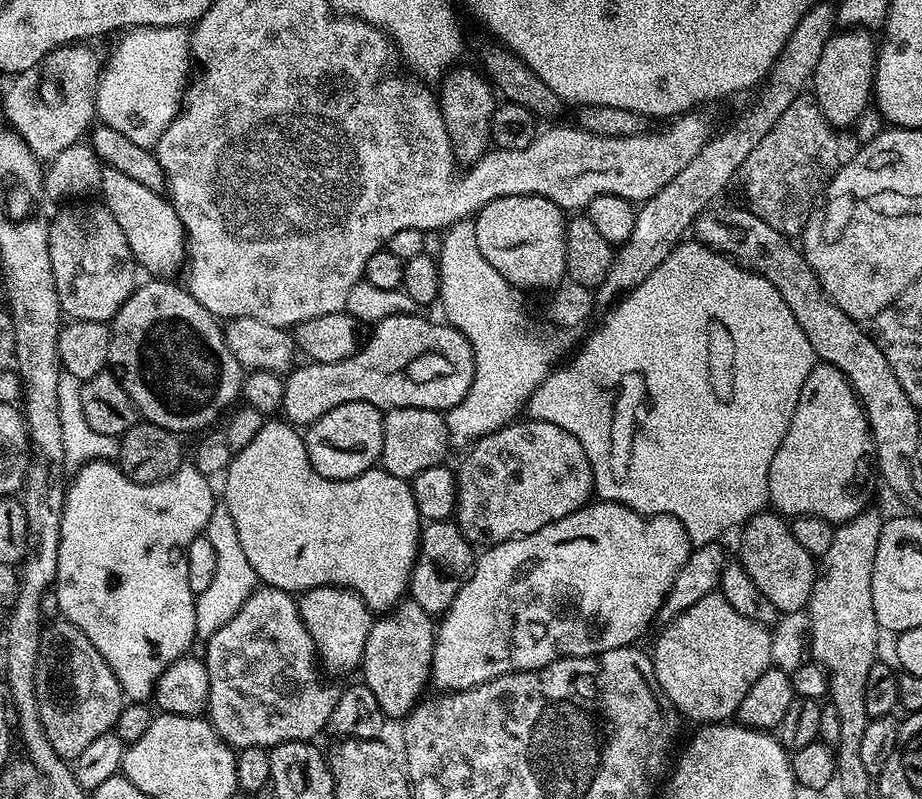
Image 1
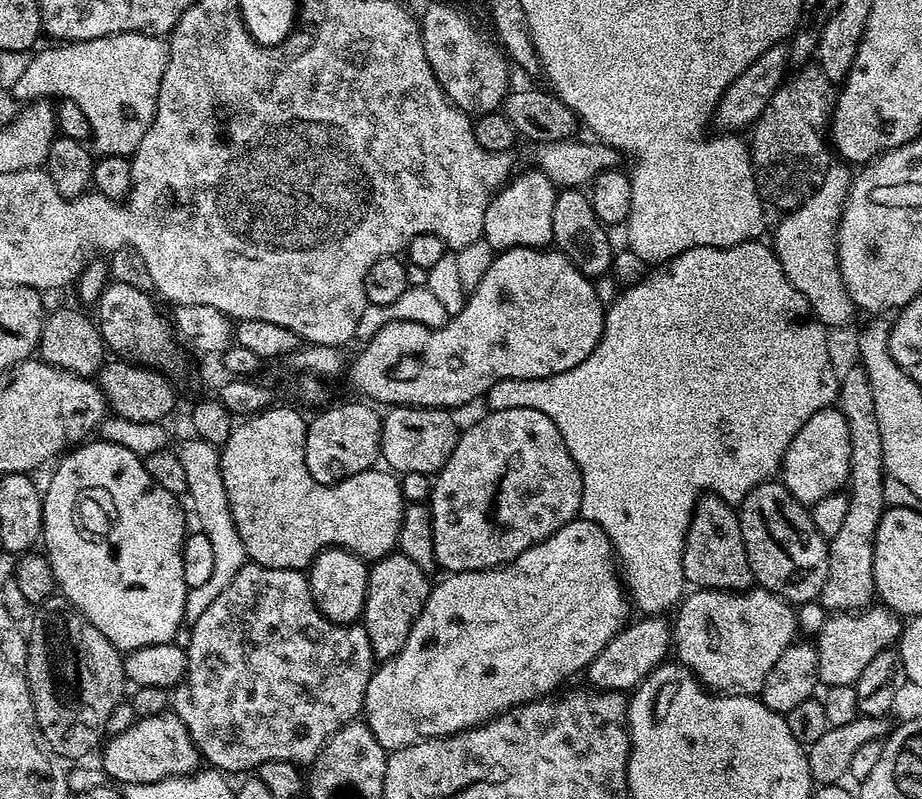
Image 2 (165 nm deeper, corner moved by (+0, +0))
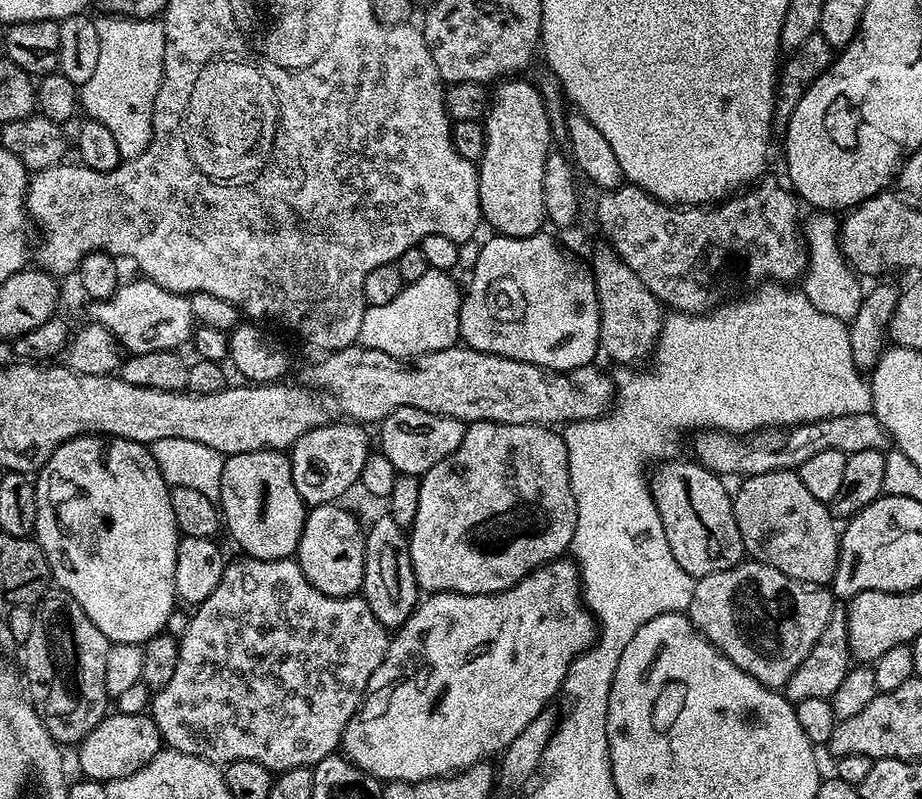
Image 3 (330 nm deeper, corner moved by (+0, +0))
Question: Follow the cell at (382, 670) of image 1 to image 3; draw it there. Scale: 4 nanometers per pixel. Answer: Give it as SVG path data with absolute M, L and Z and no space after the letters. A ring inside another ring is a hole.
M380 514L366 528L362 595L370 610L374 610L374 618L389 630L401 628L422 599L422 589L416 585L414 566L410 562L408 532L386 514Z

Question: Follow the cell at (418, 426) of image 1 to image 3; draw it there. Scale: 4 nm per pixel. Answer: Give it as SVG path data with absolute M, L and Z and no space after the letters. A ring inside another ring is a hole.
M399 408L380 421L379 451L396 467L397 473L405 476L425 476L430 466L438 466L442 458L454 454L464 437L465 421L449 416L439 416L417 408Z

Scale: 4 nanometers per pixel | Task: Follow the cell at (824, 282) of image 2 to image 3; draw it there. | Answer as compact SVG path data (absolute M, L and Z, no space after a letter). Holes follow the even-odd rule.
M816 212L812 214L812 218L805 221L802 231L804 233L805 247L808 250L808 268L802 277L802 291L809 298L822 314L838 318L839 320L850 322L858 312L858 307L861 306L861 298L864 293L863 286L860 286L861 279L857 273L848 265L848 260L840 251L839 241L839 219L833 213Z

